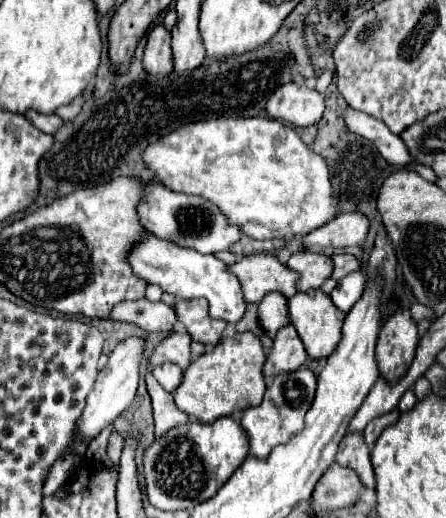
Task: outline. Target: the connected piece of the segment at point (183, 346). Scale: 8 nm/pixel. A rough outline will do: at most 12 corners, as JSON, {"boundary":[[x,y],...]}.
{"boundary":[[173,332],[151,354],[149,370],[191,364],[191,336]]}

